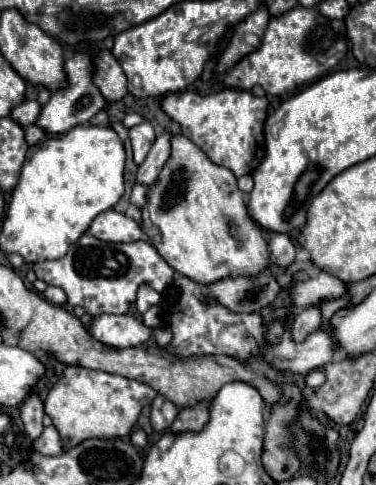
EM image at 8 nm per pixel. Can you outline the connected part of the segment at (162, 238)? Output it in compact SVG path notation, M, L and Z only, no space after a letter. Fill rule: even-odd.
M185 136L171 138L171 156L157 180L147 188L141 228L173 270L201 286L225 278L255 276L261 268L269 268L269 246L261 228L249 216L235 174L229 168L213 164ZM231 230L239 232L241 240Z

